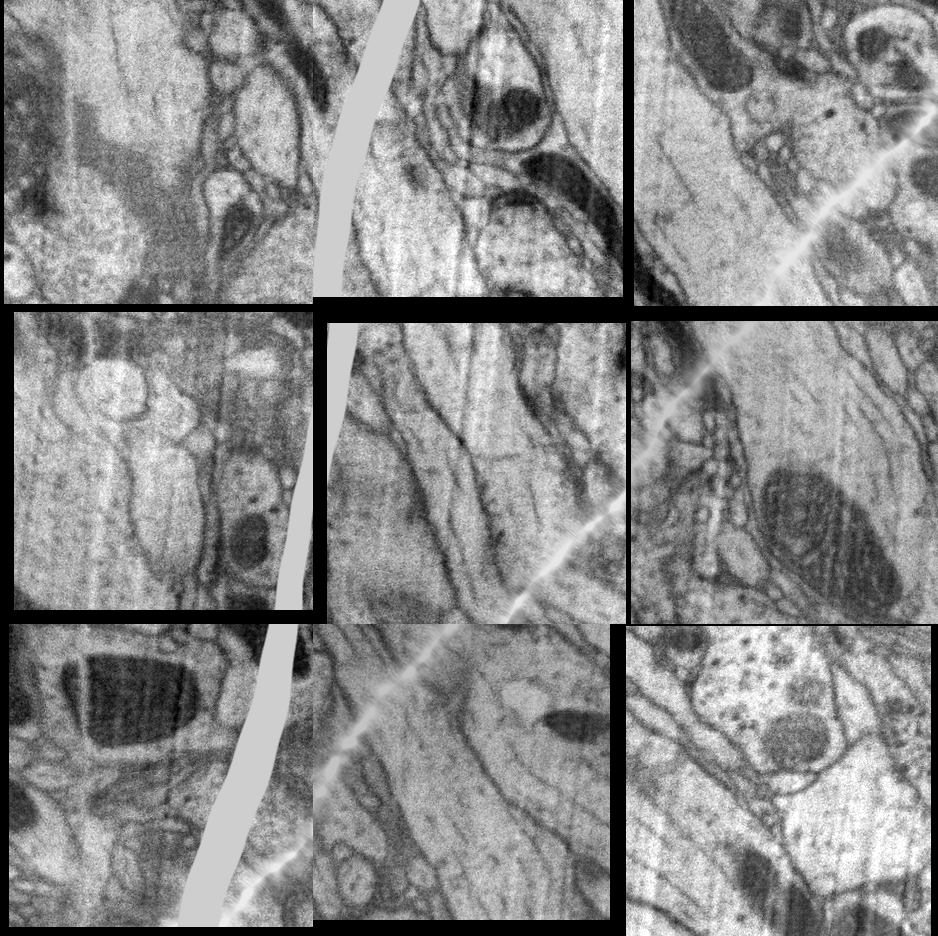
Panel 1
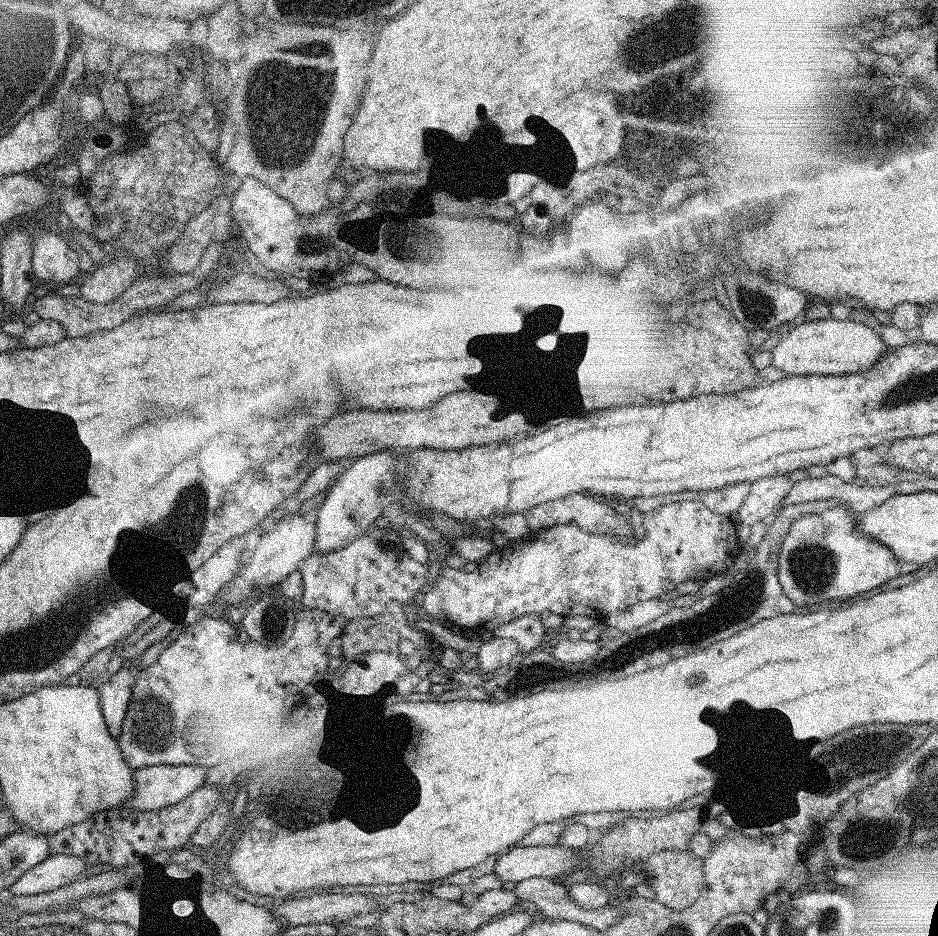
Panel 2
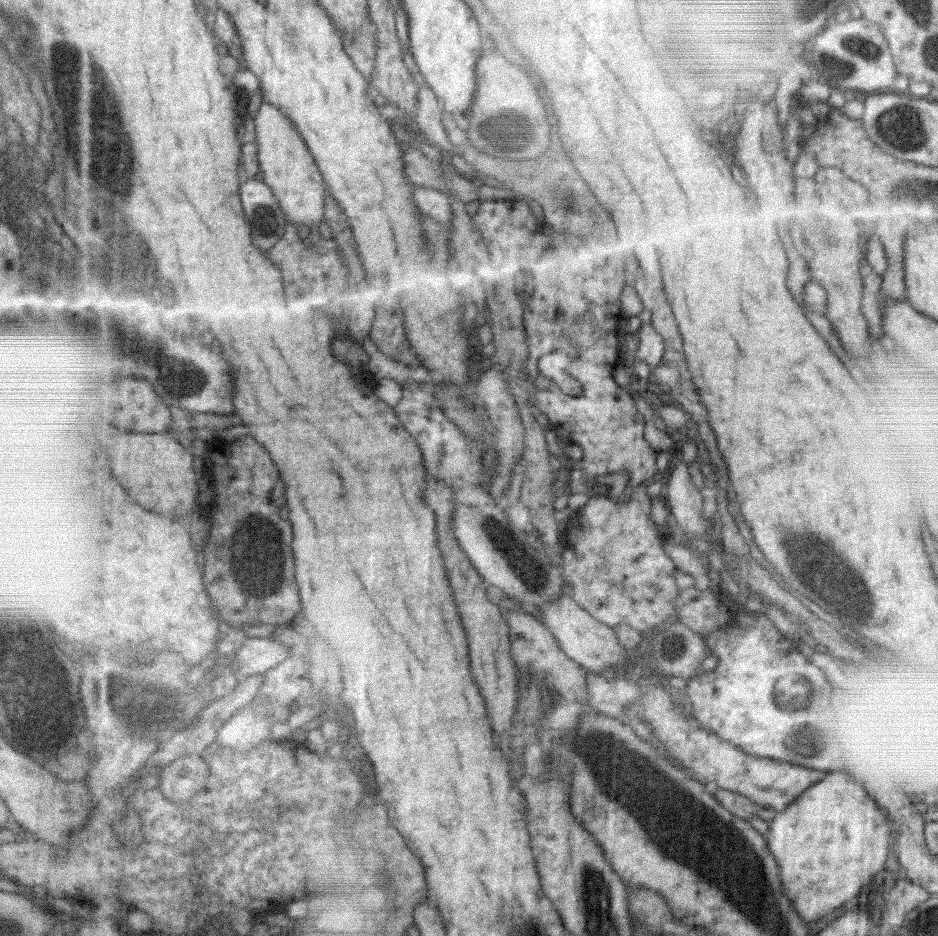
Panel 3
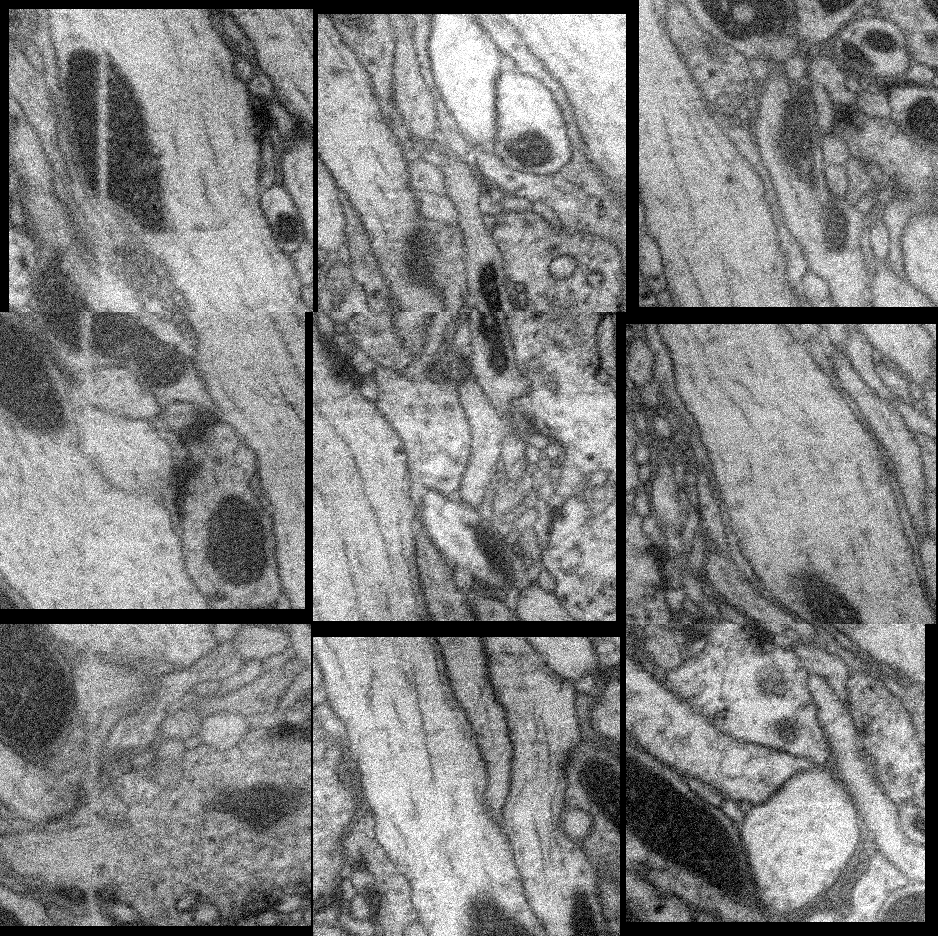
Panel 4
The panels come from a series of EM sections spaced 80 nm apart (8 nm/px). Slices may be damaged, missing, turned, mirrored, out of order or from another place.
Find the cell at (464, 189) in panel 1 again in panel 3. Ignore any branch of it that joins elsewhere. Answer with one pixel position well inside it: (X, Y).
(424, 173)

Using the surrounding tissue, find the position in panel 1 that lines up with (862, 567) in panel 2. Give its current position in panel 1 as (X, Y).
(509, 66)

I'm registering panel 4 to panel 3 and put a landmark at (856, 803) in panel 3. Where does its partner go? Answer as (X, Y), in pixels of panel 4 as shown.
(833, 789)

